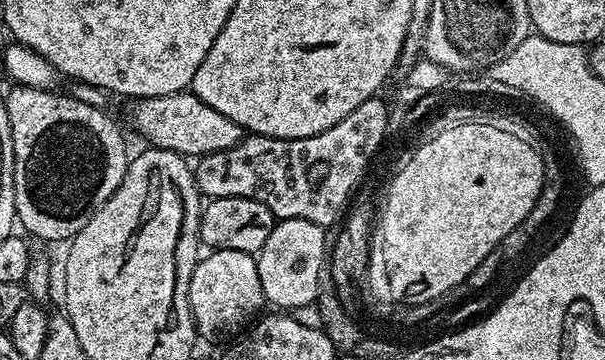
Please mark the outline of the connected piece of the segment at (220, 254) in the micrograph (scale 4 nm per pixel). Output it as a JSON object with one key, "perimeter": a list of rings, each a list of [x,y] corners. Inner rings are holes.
{"perimeter":[[[229,249],[209,251],[197,261],[191,274],[188,295],[197,335],[208,340],[231,339],[239,335],[255,319],[254,314],[265,305],[255,257]]]}

